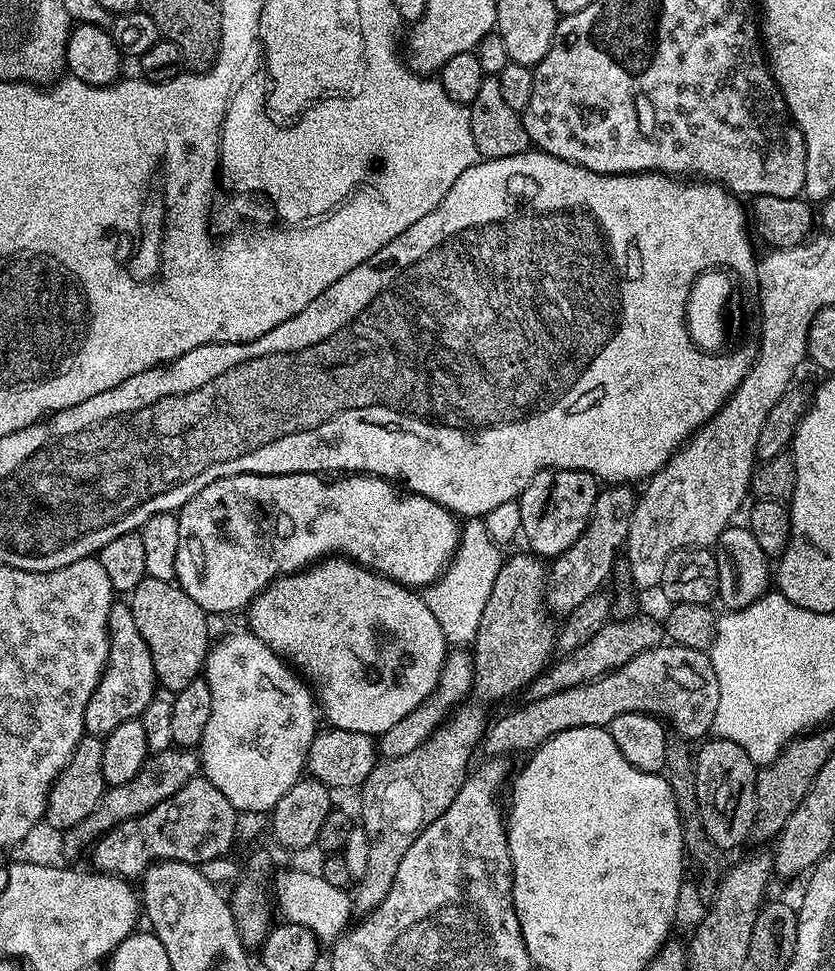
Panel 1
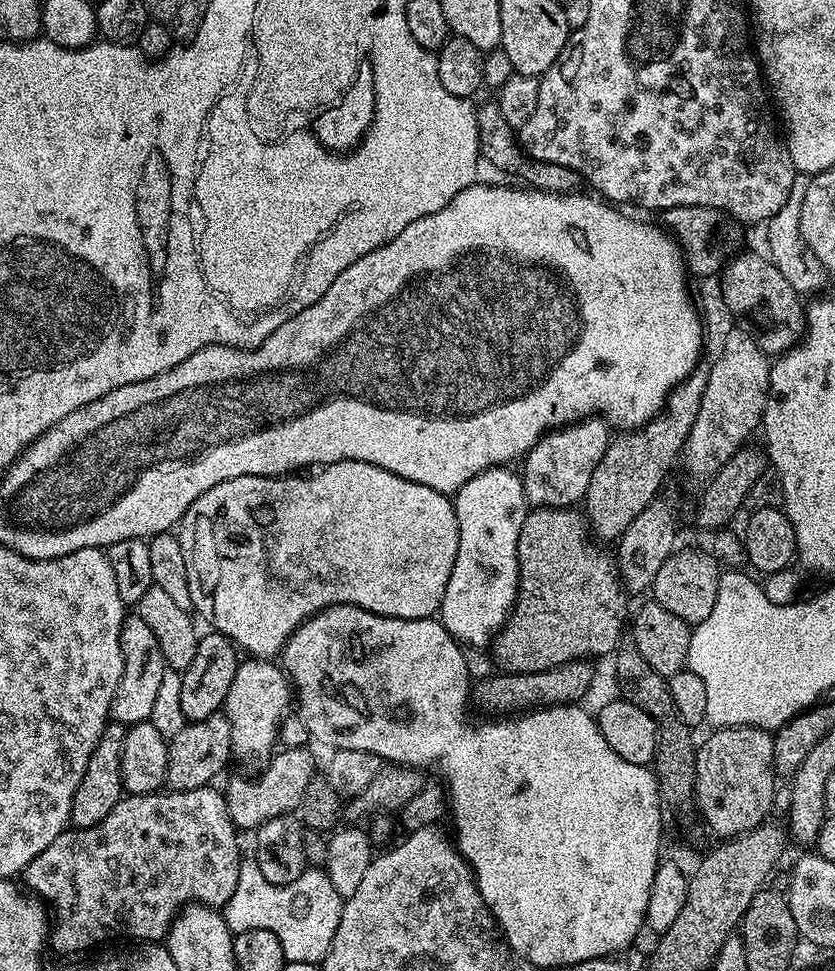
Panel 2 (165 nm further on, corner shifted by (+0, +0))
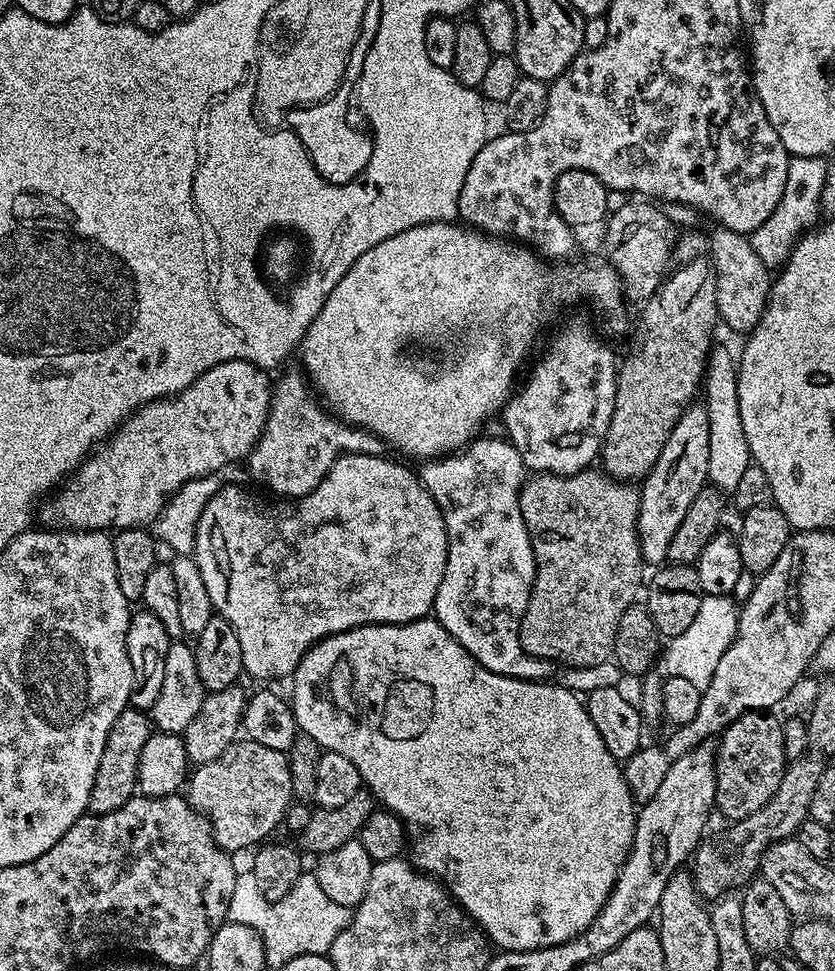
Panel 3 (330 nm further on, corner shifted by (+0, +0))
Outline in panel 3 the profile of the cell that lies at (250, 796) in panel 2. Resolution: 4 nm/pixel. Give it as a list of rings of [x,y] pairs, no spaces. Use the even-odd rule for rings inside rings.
[[[247,738],[237,739],[214,762],[199,765],[191,773],[186,784],[186,799],[192,807],[199,810],[212,823],[212,833],[218,846],[229,854],[237,854],[243,848],[255,849],[261,842],[284,823],[286,810],[294,803],[288,757],[278,750],[270,750],[270,746],[258,746],[258,742]]]

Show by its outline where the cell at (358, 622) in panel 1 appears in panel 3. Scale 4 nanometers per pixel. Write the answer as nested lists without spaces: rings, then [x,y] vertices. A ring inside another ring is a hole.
[[[435,618],[411,620],[408,624],[364,624],[312,645],[298,662],[290,677],[292,713],[303,735],[314,738],[326,752],[350,758],[358,770],[363,787],[371,792],[385,809],[404,821],[410,837],[410,860],[421,872],[436,877],[451,892],[460,907],[476,921],[497,949],[506,952],[529,952],[558,946],[573,940],[598,918],[606,898],[632,848],[638,805],[624,781],[621,765],[606,750],[602,734],[590,722],[585,701],[568,688],[553,682],[515,680],[494,674],[481,666]]]

